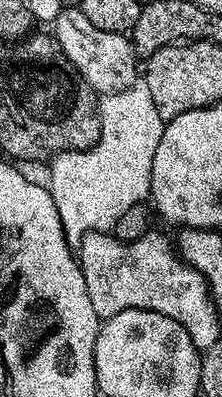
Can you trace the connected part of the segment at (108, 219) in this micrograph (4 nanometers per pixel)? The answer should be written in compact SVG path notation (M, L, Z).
M137 81L132 86L105 94L98 103L100 109L100 137L87 150L63 151L51 160L52 168L48 171L46 186L54 197L54 205L58 209L58 217L62 221L64 236L69 244L79 244L81 237L88 231L111 232L118 217L134 206L149 198L152 189L152 162L154 149L158 149L158 141L162 141L165 119L158 113L154 105L154 97L150 97L150 89L143 82Z

